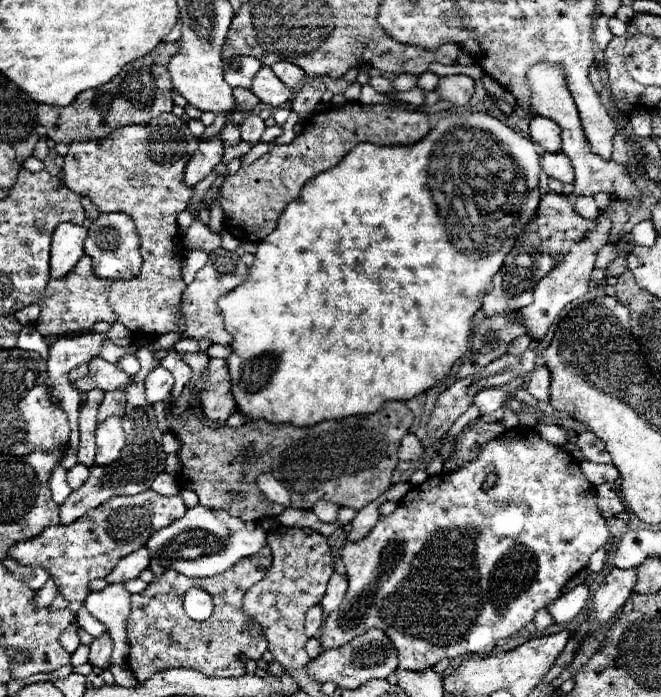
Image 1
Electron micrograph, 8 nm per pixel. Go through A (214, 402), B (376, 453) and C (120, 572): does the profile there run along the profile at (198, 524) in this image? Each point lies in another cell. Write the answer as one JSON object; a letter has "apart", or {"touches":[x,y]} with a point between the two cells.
{"A":"apart","B":{"touches":[228,513]},"C":{"touches":[148,552]}}

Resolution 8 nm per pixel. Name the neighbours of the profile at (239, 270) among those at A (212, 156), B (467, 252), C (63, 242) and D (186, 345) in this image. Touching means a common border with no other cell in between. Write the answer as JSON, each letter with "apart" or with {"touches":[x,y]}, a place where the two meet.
{"A":"apart","B":{"touches":[221,310]},"C":"apart","D":{"touches":[198,338]}}

